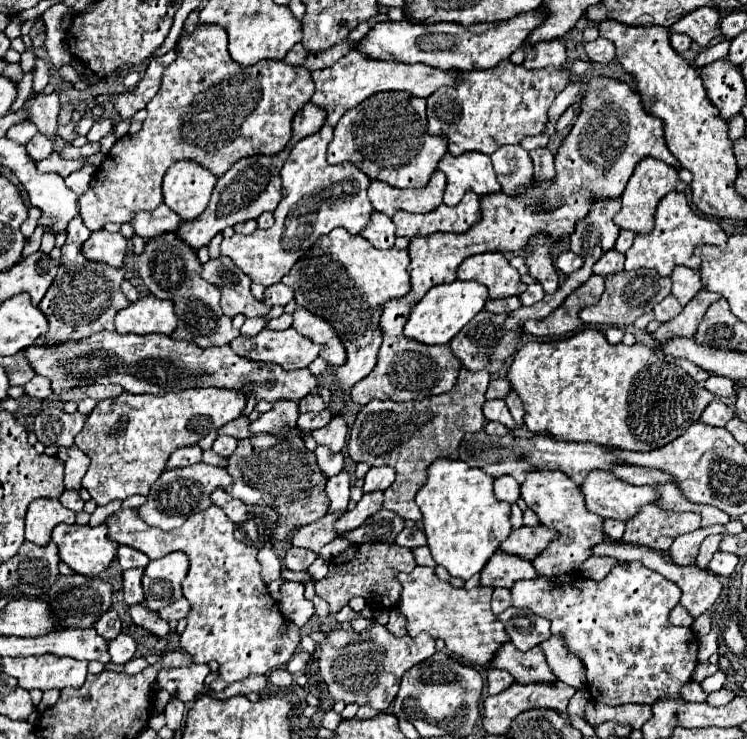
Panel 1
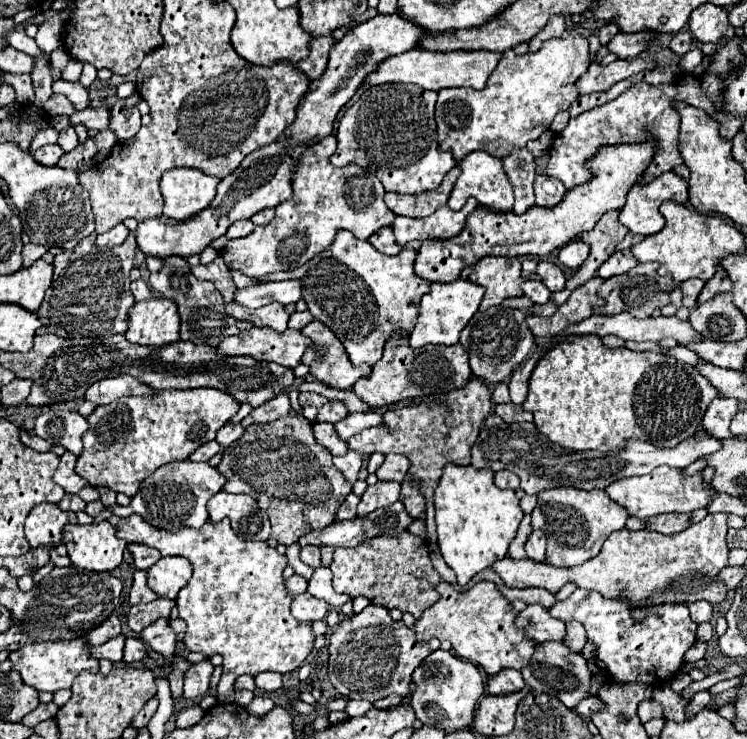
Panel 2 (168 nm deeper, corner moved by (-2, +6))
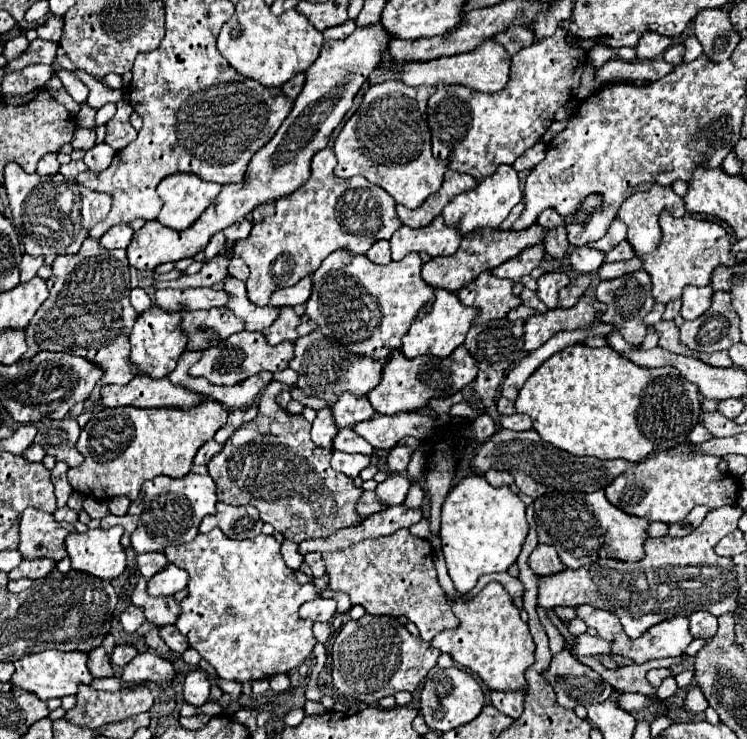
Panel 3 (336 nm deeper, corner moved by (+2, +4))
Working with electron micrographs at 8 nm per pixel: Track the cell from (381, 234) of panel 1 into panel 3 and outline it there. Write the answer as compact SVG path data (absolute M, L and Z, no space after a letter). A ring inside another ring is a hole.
M375 241L371 245L371 249L367 251L367 257L373 261L373 263L379 263L379 265L387 265L391 261L391 251L389 251L389 241Z

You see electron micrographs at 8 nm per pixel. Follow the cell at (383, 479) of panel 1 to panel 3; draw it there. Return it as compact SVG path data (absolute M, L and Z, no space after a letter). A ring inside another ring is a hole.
M395 447L389 455L387 455L387 471L389 473L403 473L407 469L407 463L411 459L411 449L407 447Z

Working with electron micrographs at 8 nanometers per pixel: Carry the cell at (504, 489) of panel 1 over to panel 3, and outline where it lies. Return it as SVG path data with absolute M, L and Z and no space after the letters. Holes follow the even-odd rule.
M491 469L491 471L485 473L485 479L487 479L491 485L495 485L495 487L513 485L513 477L511 477L507 471L495 471L495 469Z

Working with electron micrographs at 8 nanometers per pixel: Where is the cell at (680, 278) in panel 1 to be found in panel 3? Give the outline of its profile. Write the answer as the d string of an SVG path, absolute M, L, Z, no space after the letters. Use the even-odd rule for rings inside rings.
M687 285L687 287L683 289L683 295L681 295L681 301L683 301L681 317L683 317L683 319L695 319L695 317L703 315L703 311L709 309L711 295L713 295L711 285L707 285L707 287Z

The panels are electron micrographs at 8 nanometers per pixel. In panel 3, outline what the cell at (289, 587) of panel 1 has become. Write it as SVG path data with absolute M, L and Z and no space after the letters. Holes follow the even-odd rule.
M317 597L313 601L303 603L299 607L299 615L303 619L311 619L311 621L331 621L331 617L335 615L335 607L337 607L337 603L333 599Z

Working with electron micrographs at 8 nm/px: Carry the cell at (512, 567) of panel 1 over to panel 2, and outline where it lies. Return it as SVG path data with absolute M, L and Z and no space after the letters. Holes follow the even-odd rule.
M713 513L683 533L669 537L655 531L615 531L603 543L601 553L579 567L559 569L549 563L535 563L531 559L515 561L505 557L495 563L493 569L507 587L543 587L555 595L565 583L575 583L577 587L597 591L607 599L627 599L627 603L635 607L635 621L639 621L647 615L649 607L659 603L689 605L705 599L711 605L721 605L725 601L729 589L719 579L719 571L727 567L727 529L727 513Z

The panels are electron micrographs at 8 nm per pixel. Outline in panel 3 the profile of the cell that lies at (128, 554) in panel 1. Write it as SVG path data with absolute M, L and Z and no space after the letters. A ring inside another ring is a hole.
M141 553L137 555L137 567L145 579L151 579L157 571L161 571L169 561L163 553Z

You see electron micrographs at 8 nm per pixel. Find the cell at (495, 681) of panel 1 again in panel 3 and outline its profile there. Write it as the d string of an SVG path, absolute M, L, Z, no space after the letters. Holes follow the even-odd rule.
M491 691L491 703L501 713L517 719L523 711L523 691Z

